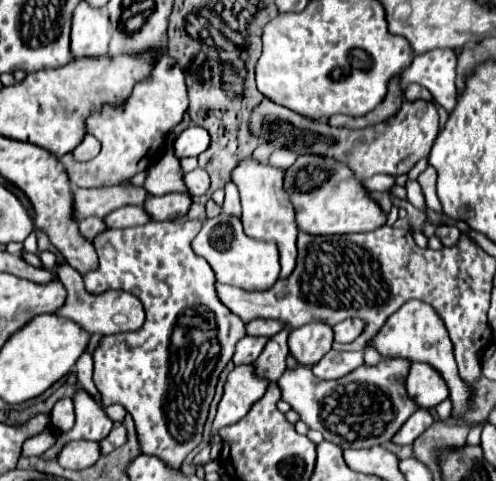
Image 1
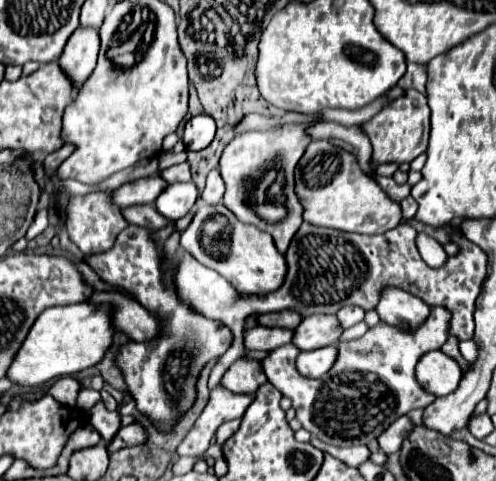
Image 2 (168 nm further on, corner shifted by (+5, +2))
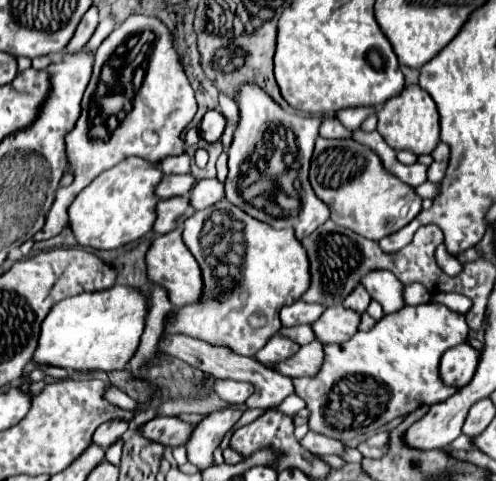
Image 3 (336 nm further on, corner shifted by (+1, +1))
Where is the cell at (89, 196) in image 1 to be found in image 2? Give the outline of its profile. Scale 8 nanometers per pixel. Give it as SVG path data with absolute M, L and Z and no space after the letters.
M158 174L150 178L138 178L114 190L114 202L120 208L134 206L134 204L152 204L154 198L158 198L158 194L166 190L166 186L168 184Z

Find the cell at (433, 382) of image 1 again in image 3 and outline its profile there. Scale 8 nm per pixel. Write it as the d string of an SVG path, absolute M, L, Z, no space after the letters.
M466 343L448 349L440 359L440 379L450 387L464 387L466 383L470 383L476 371L478 355L480 351L472 349Z

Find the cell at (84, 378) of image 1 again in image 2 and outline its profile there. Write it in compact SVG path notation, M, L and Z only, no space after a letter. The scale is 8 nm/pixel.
M98 402L98 404L88 412L88 422L100 432L104 444L108 444L110 438L114 438L116 432L120 430L120 426L122 426L120 414L118 414L118 412L114 412L114 414L108 412L102 402Z

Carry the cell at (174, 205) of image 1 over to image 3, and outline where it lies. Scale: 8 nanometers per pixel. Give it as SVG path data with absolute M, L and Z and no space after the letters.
M202 179L194 183L194 187L188 193L188 199L194 211L198 211L198 209L212 207L222 195L224 195L224 187L222 183L218 183L218 179Z

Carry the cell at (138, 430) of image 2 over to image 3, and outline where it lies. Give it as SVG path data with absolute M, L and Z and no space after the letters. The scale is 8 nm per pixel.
M154 417L152 421L138 427L138 431L142 431L142 435L146 435L146 439L162 443L170 449L186 443L190 439L192 429L194 427L190 423L184 423L174 417Z

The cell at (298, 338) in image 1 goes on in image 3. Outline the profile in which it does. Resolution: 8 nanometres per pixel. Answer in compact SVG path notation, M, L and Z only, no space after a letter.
M342 305L328 307L320 319L312 325L316 339L324 343L342 343L348 341L356 331L360 323L360 313L354 313Z

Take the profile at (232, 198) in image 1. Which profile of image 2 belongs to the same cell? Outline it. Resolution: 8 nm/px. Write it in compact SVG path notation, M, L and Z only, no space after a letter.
M213 169L207 176L205 188L201 199L209 205L216 205L222 202L225 192L225 184L218 169Z

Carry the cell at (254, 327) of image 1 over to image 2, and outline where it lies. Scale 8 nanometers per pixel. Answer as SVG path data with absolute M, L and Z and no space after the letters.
M280 310L270 314L260 314L258 322L262 326L280 326L280 328L296 328L302 322L302 316L296 310Z

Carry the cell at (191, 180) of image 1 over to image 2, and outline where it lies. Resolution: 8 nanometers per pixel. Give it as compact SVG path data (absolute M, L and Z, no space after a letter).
M182 162L182 164L174 164L166 170L160 172L162 178L166 178L168 184L174 184L174 182L188 182L190 180L190 166L188 162Z

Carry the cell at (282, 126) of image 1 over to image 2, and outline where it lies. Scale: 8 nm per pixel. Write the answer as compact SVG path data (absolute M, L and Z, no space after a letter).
M406 90L400 98L386 104L372 120L362 124L364 132L368 134L374 152L372 158L376 164L384 162L412 162L416 156L426 152L428 136L430 136L430 108L426 96L418 90Z

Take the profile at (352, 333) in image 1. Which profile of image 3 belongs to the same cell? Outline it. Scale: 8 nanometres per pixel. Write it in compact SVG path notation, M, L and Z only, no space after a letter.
M356 287L346 299L344 299L344 307L346 309L352 309L352 311L358 311L358 313L364 313L366 307L370 303L370 295L364 287Z

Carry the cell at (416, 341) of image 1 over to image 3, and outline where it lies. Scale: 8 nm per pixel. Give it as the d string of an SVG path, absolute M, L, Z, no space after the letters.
M372 271L362 279L362 285L374 301L378 301L384 313L394 313L406 307L404 285L390 271Z

